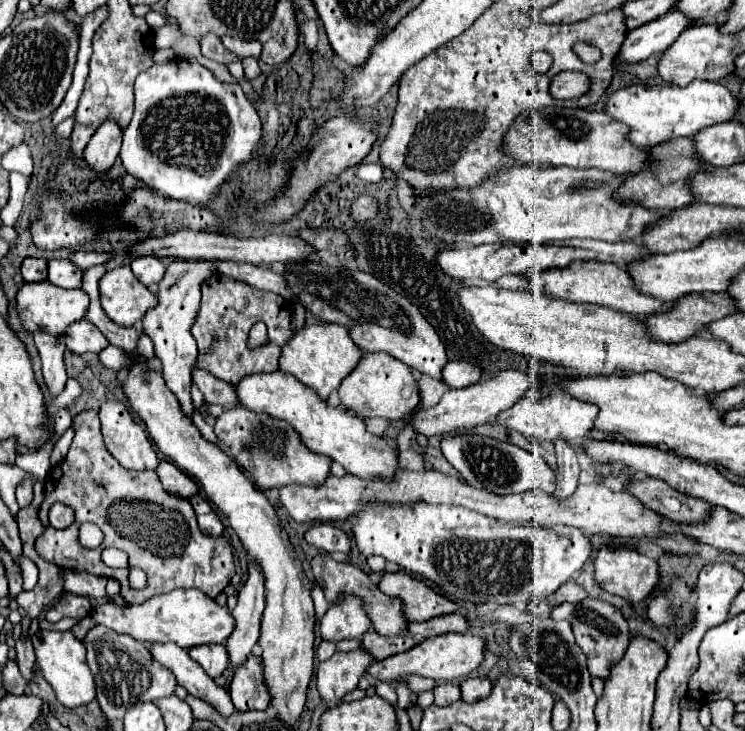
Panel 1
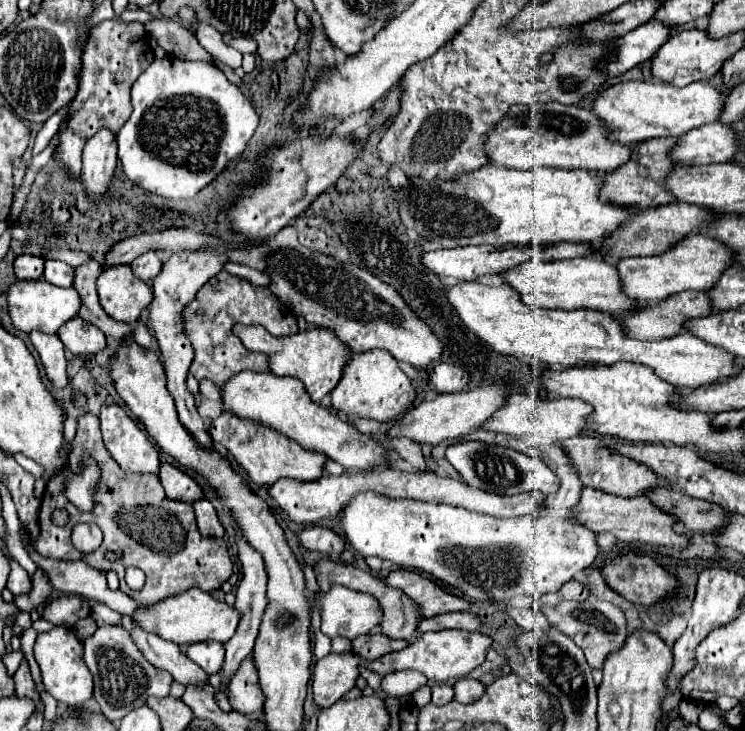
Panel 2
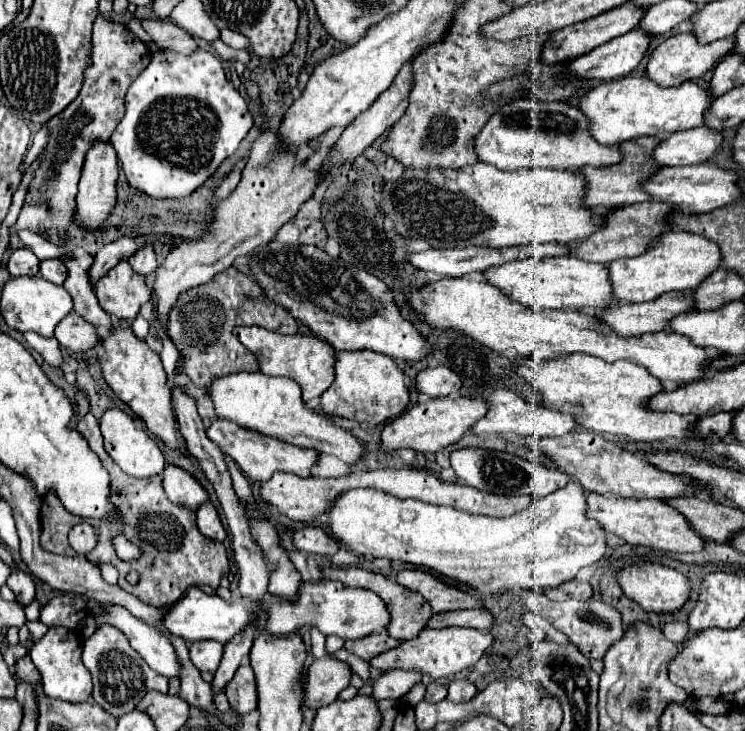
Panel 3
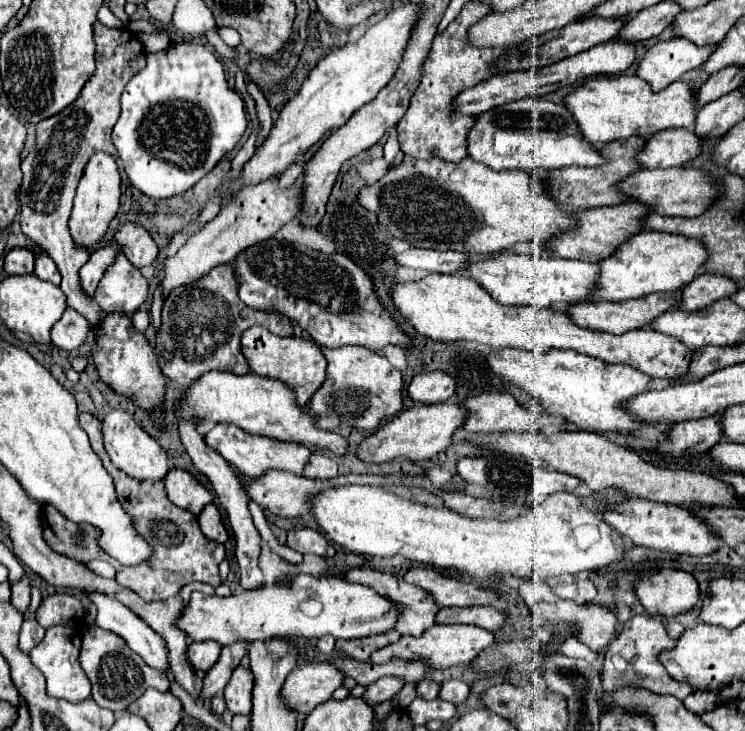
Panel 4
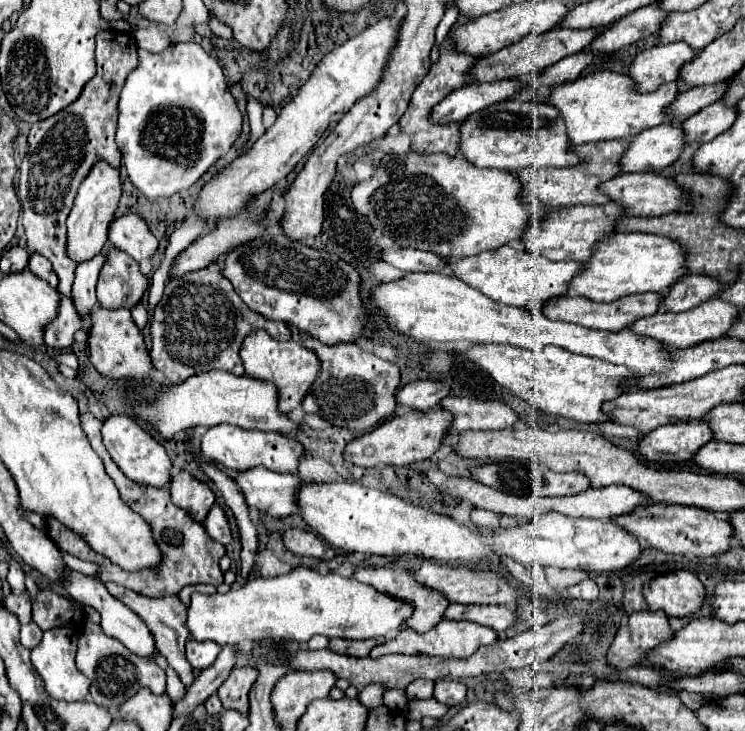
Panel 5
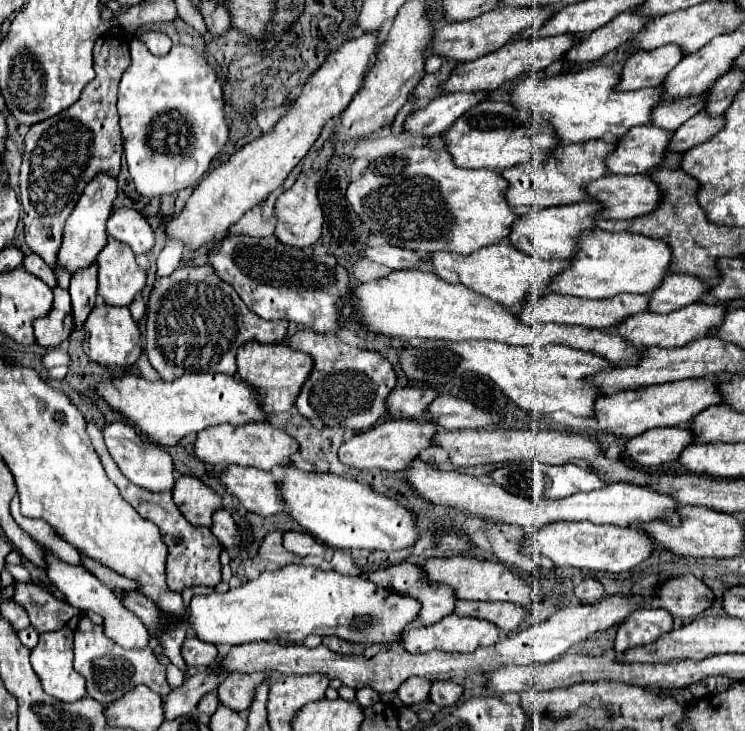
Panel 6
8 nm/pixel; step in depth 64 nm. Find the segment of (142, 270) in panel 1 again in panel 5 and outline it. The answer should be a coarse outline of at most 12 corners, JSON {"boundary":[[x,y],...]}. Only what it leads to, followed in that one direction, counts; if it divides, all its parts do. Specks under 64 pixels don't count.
{"boundary":[[136,214],[109,226],[108,239],[136,262],[158,250],[158,240]]}

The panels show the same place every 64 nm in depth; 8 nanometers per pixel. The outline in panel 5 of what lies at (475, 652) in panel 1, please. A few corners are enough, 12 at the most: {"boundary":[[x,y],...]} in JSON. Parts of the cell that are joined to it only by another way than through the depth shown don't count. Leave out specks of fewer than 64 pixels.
{"boundary":[[442,620],[418,634],[402,628],[370,658],[426,654],[468,658],[496,642],[492,628]]}

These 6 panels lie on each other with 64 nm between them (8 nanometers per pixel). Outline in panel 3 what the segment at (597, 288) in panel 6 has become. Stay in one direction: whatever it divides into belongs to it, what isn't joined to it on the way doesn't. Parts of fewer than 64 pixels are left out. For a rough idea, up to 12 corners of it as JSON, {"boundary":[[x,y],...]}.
{"boundary":[[666,232],[610,264],[616,302],[694,290],[722,262],[692,232]]}

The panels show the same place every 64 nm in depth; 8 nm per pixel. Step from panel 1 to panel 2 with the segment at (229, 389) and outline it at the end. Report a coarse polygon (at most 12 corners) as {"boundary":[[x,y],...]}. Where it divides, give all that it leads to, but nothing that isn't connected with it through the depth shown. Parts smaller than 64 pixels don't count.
{"boundary":[[212,380],[200,382],[200,392],[208,400],[222,400],[222,388]]}

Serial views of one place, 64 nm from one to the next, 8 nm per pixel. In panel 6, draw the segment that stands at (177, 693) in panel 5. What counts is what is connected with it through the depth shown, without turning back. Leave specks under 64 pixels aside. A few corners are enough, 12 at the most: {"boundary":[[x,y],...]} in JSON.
{"boundary":[[173,664],[167,666],[170,688],[184,683],[186,675]]}

